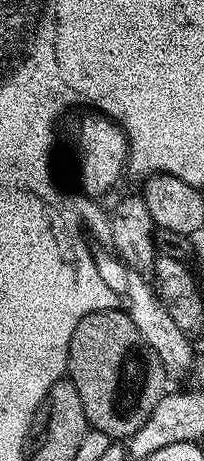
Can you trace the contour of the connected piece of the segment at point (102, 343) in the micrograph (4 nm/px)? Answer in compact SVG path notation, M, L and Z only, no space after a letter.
M113 306L104 312L86 314L74 326L66 369L67 379L74 382L74 390L82 398L82 410L86 410L89 425L116 442L131 438L146 418L150 418L170 381L158 354L142 338L127 311L120 309L119 312L118 308Z

